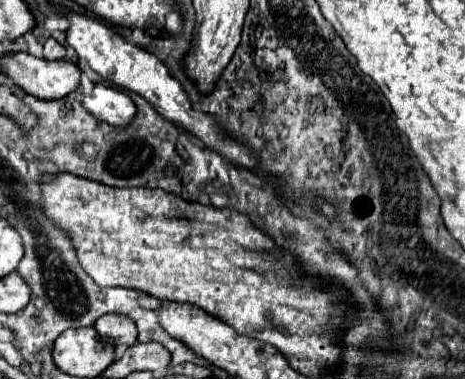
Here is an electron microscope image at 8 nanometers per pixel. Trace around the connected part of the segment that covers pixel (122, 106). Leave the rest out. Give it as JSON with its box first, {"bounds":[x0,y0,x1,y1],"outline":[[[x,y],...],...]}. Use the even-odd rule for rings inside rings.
{"bounds":[82,84,136,126],"outline":[[[94,84],[92,94],[84,96],[82,104],[90,114],[94,114],[94,118],[112,126],[126,126],[136,114],[136,106],[130,96],[106,84]]]}

